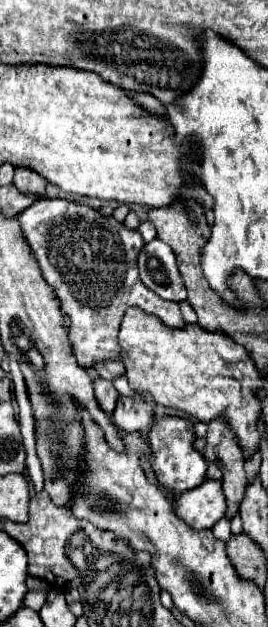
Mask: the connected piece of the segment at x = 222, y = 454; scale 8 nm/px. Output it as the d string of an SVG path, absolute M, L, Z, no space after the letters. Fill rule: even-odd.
M214 418L208 424L206 436L206 450L204 458L212 460L224 472L224 496L226 496L226 518L232 518L238 512L238 504L246 490L248 478L244 474L244 454L238 448L238 440L226 422L226 418Z

